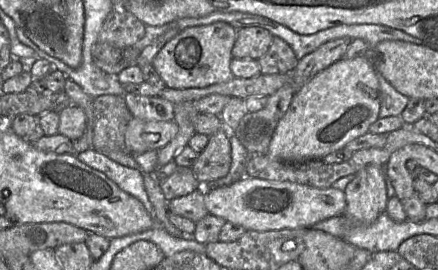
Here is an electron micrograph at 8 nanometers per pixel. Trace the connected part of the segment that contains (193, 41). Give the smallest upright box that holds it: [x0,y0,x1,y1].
[152,21,237,88]

